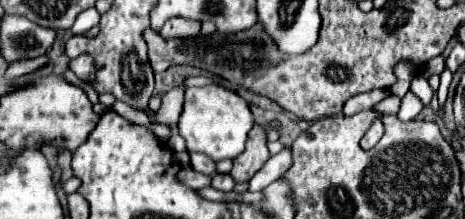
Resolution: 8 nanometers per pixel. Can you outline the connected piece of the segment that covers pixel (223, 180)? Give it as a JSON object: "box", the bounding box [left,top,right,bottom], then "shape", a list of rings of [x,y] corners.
{"box":[211,175,235,191],"shape":[[[213,175],[213,183],[211,183],[211,187],[219,189],[219,191],[231,191],[233,185],[235,185],[235,183],[233,183],[231,175]]]}

